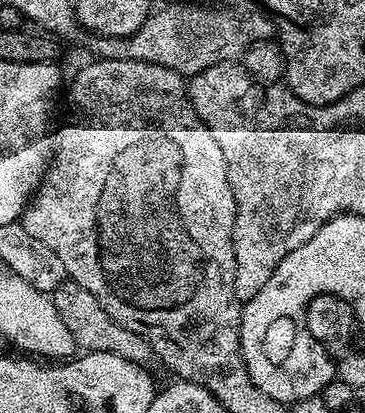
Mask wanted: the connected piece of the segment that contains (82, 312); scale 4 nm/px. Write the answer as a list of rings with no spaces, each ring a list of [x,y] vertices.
[[[65,279],[50,296],[58,315],[62,315],[62,323],[70,327],[70,335],[74,335],[76,344],[81,350],[122,355],[122,359],[130,359],[136,365],[151,366],[154,354],[150,343],[146,343],[142,335],[134,335],[134,331],[122,327],[122,323],[113,319],[102,307],[102,303],[98,303],[98,299],[94,299],[94,295],[86,291],[86,287],[82,287],[77,281]]]

